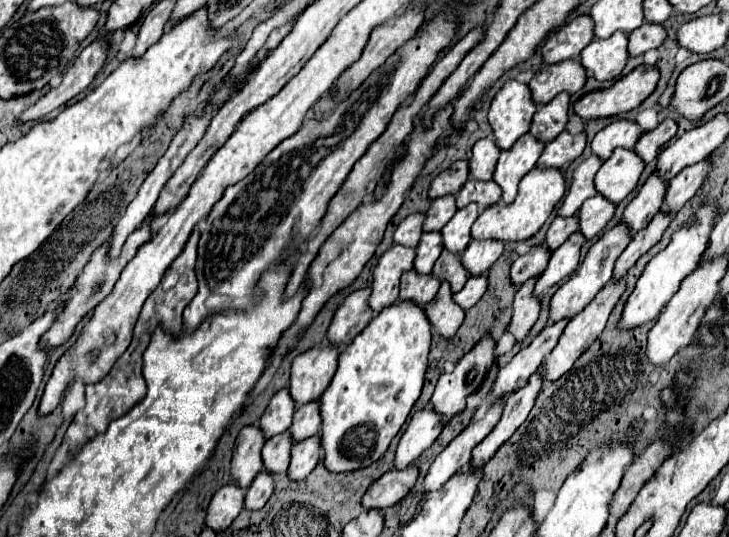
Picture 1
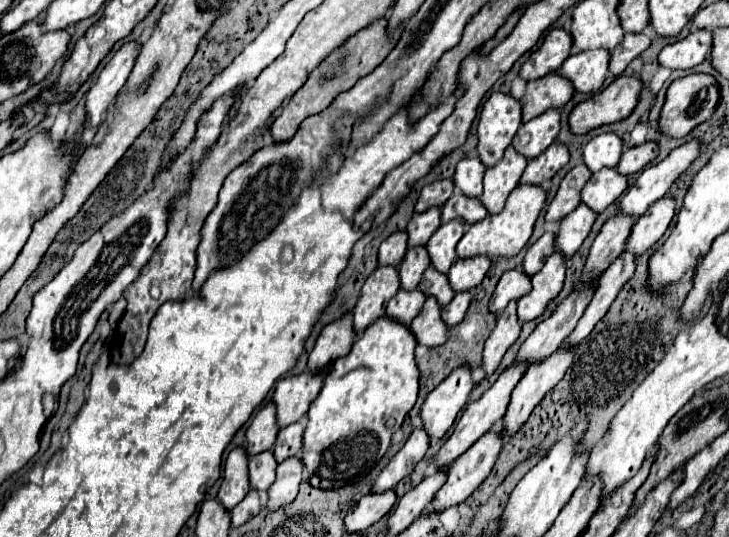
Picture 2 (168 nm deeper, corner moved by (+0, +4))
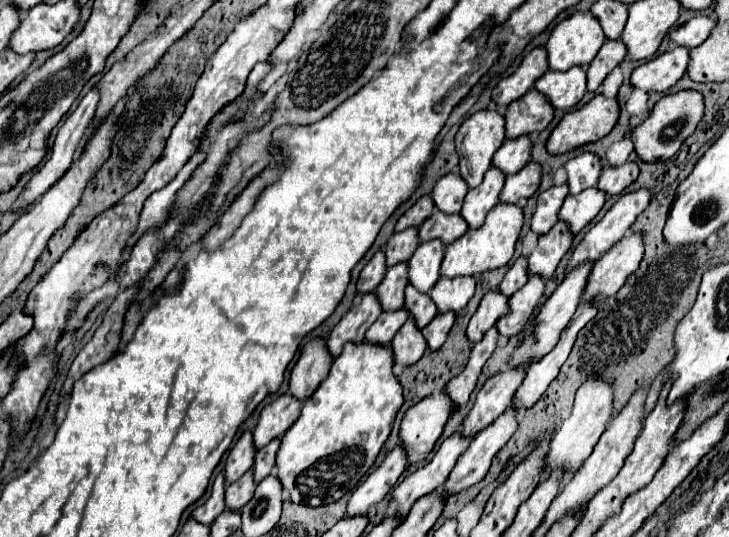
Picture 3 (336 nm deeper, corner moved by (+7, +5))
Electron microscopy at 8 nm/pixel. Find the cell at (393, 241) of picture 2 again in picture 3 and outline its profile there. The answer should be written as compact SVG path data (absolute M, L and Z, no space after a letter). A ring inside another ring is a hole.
M380 250L372 256L372 260L360 272L360 278L358 278L358 284L356 284L358 294L362 296L362 294L368 294L368 292L374 292L376 286L382 282L384 274L386 274L386 258L384 258L384 252Z

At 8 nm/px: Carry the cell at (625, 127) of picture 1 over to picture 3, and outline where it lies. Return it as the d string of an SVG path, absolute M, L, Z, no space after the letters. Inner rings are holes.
M580 154L566 162L566 174L568 174L568 194L580 194L586 188L596 186L598 176L602 172L602 160L596 154Z

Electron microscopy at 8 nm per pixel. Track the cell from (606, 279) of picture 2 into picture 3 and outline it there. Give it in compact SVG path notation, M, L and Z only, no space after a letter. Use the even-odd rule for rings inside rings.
M580 302L572 322L568 322L564 332L560 334L558 344L552 348L552 352L546 354L540 362L536 362L532 370L526 370L524 382L520 384L520 388L516 390L512 398L512 406L516 406L516 410L532 408L532 404L546 392L550 382L558 376L560 366L566 362L574 346L576 334L592 320L592 314L596 314L596 306L584 306L584 302Z

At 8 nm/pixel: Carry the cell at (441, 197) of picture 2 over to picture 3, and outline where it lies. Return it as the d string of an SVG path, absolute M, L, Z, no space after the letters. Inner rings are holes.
M422 196L410 210L406 210L406 212L400 216L400 220L396 222L394 232L402 232L402 230L406 230L406 228L410 228L410 226L420 226L420 224L432 214L432 210L434 210L432 198L430 198L430 196Z

